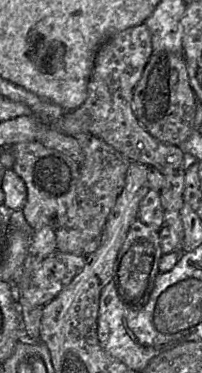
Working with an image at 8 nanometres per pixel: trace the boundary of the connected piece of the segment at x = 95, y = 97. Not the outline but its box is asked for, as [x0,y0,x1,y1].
[80,23,184,251]

